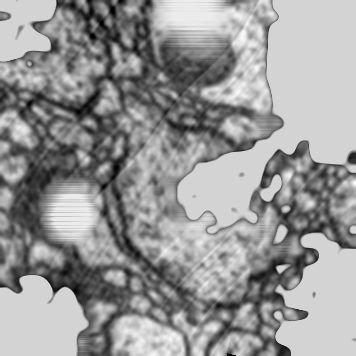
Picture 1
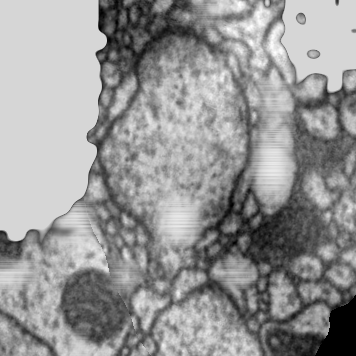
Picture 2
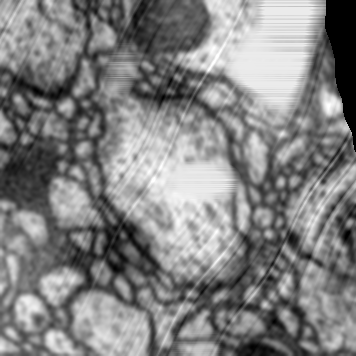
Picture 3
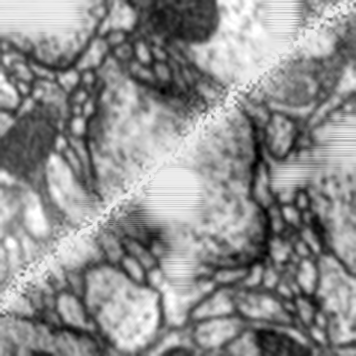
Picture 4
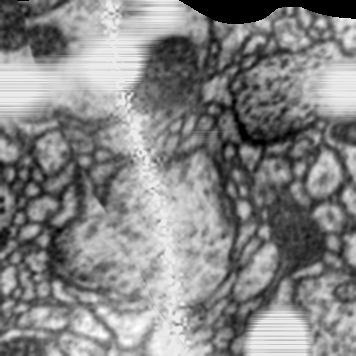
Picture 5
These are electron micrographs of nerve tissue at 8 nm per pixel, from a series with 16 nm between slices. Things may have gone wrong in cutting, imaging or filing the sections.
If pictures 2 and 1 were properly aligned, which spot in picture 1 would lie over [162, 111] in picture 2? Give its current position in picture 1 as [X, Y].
[233, 240]

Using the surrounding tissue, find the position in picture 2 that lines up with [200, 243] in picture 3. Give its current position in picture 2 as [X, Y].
[180, 86]

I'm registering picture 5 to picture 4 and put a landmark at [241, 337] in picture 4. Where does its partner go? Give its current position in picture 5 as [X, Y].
[61, 352]

